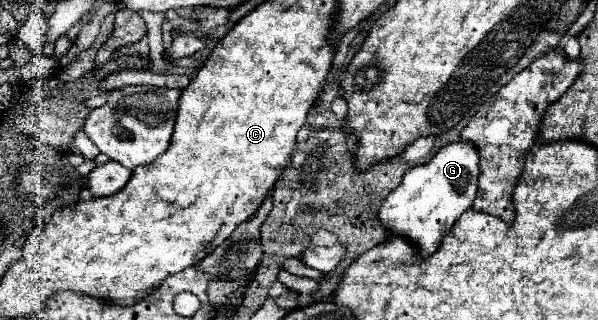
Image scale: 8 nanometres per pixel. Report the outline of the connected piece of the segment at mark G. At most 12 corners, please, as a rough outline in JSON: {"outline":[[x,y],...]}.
{"outline":[[441,148],[405,172],[377,212],[389,232],[435,254],[473,206],[479,152]]}

